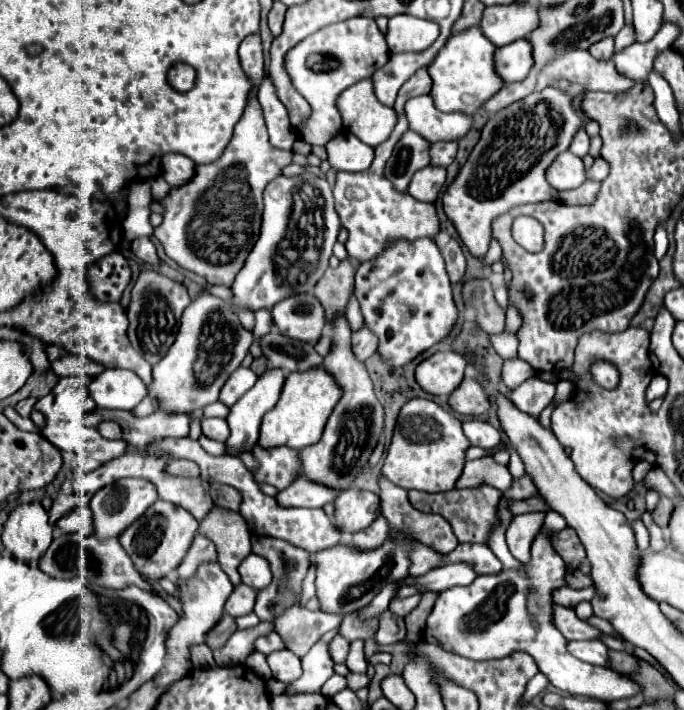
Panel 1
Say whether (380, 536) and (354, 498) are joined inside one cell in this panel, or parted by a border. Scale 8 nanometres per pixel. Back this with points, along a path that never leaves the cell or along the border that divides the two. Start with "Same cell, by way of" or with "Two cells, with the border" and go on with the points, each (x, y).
Two cells, with the border (349, 536), (351, 534), (367, 529), (381, 514)

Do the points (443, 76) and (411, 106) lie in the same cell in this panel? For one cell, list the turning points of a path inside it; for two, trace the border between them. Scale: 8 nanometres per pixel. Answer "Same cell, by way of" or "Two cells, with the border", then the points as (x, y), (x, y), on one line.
Two cells, with the border (430, 94), (433, 97), (436, 107), (440, 109), (440, 111), (446, 113), (464, 112), (467, 113), (469, 116), (473, 116)

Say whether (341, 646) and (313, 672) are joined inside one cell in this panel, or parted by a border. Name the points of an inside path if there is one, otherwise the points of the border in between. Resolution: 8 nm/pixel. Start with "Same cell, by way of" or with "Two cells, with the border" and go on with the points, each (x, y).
Two cells, with the border (335, 633), (335, 637), (332, 639), (331, 644), (328, 645), (328, 651), (331, 653), (332, 661), (334, 661), (335, 664)

